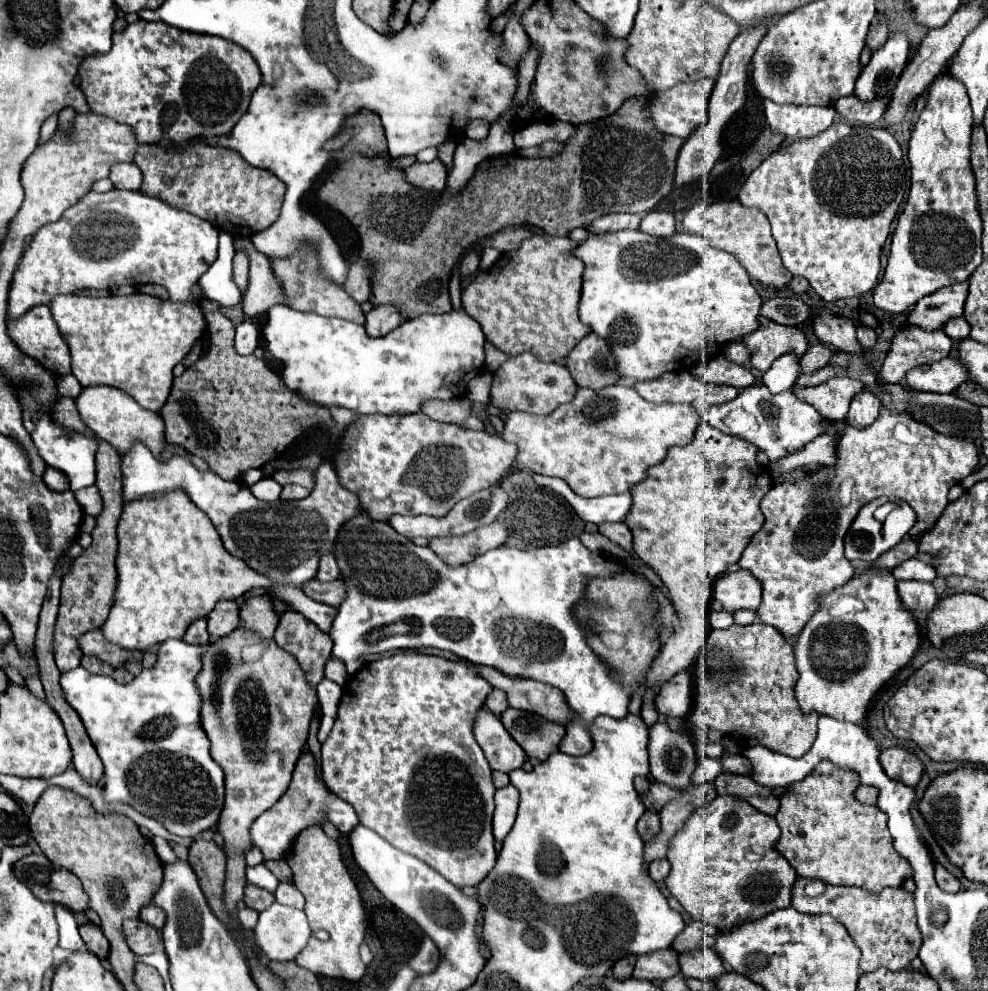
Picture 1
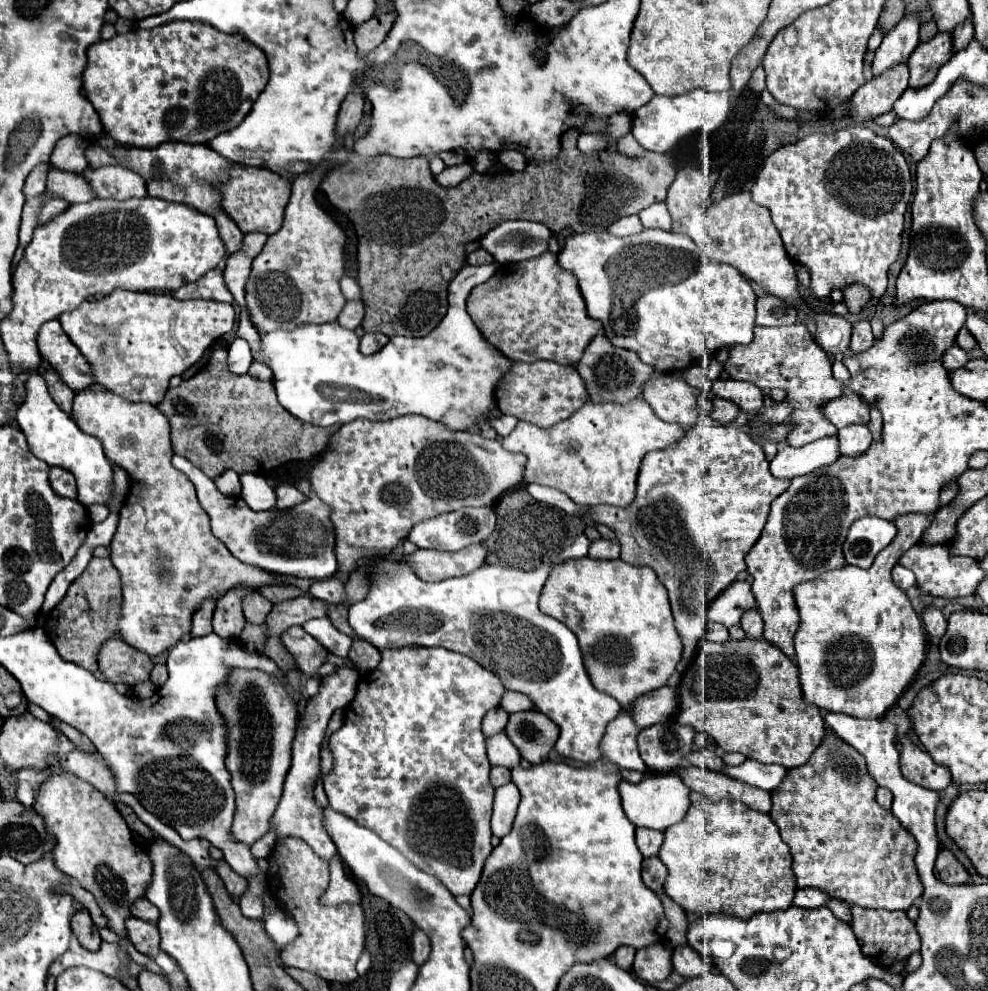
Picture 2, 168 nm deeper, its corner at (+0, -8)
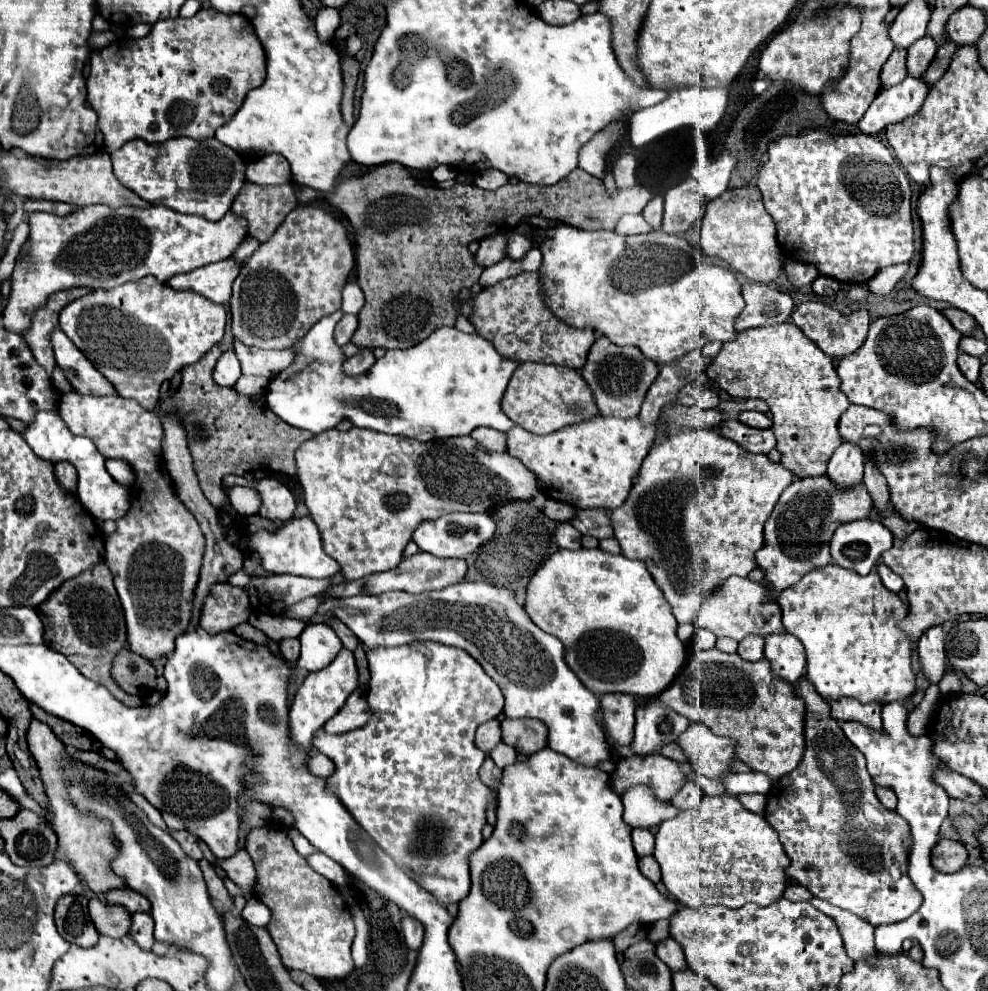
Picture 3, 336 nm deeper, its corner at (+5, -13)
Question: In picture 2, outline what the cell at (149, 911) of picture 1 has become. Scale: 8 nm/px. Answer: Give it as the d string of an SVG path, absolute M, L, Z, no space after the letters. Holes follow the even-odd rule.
M147 899L137 901L137 903L131 907L131 913L133 913L133 917L143 919L143 921L149 921L149 923L157 923L157 921L159 921L159 909L157 909L153 903L149 903Z

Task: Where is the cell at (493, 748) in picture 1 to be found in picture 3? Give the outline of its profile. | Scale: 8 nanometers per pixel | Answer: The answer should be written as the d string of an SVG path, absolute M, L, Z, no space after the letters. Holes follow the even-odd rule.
M500 742L500 744L490 752L490 758L496 762L498 768L504 768L504 766L510 766L510 764L514 764L514 762L518 760L518 752L516 752L512 746Z

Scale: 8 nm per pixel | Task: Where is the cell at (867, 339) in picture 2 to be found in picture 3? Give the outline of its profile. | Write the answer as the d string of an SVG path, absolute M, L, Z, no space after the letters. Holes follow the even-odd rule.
M804 302L800 304L794 312L792 312L792 322L812 340L816 342L828 356L832 358L842 358L846 354L856 352L868 334L868 326L870 326L870 316L868 310L854 310L848 316L844 316L840 310L822 304L822 302Z

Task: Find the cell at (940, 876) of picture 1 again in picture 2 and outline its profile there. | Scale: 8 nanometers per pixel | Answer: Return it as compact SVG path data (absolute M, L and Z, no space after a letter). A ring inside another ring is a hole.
M941 851L937 855L935 875L939 881L943 881L947 885L961 885L961 883L969 881L969 873L965 871L965 867L959 861L955 861L955 855L949 851Z

